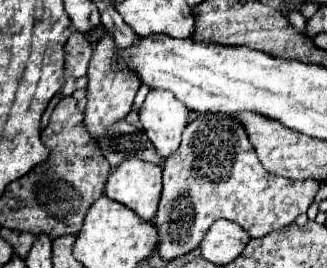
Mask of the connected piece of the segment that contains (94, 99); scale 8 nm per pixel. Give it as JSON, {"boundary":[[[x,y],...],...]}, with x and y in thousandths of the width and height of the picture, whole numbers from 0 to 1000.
{"boundary":[[[330,119],[330,142],[318,142],[318,157],[306,157],[306,172],[294,172],[281,224],[269,239],[269,388],[257,410],[257,478],[275,493],[275,507],[287,507],[294,522],[355,455],[379,448],[391,433],[391,418],[404,410],[404,381],[410,358],[428,328],[428,299],[416,291],[416,276],[391,276],[391,261],[330,261],[330,231],[343,231],[343,127]]]}

